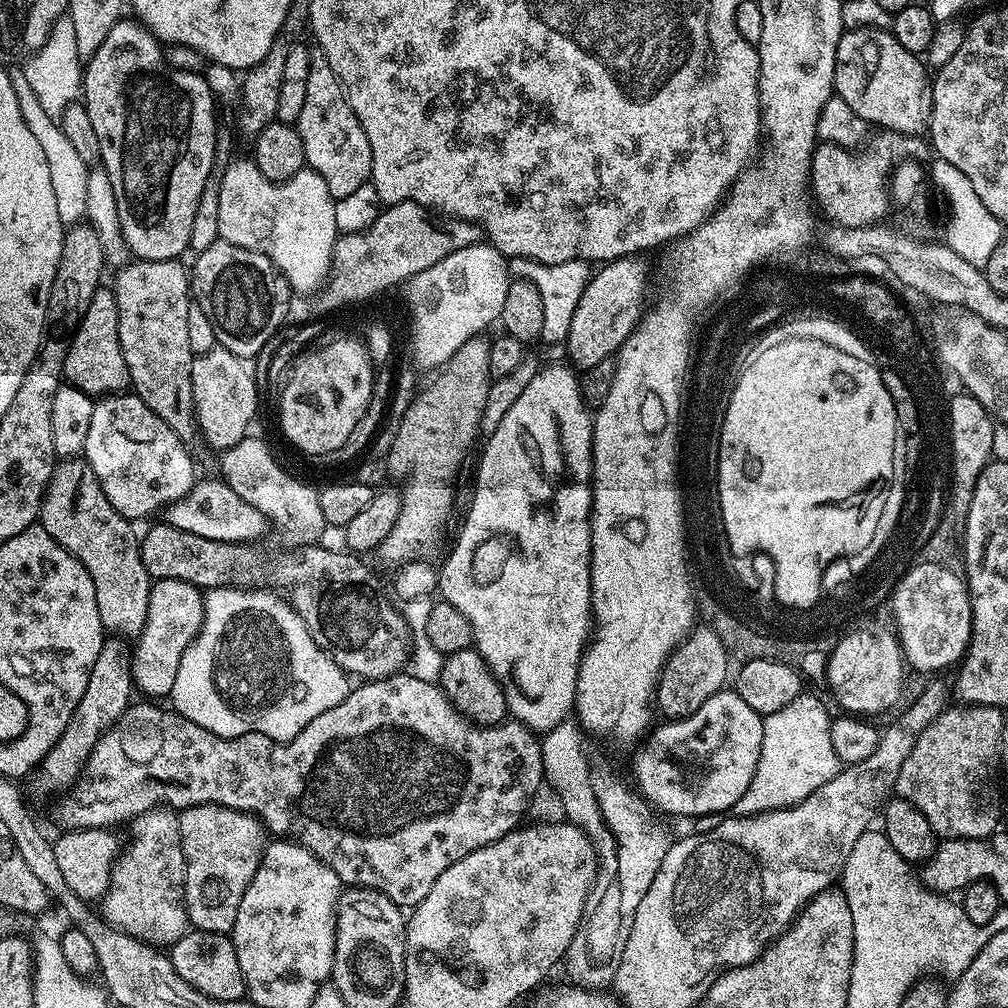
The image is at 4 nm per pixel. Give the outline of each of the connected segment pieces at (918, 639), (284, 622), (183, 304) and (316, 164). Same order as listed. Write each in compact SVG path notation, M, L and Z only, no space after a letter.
M915 563L902 575L891 596L897 639L905 663L920 672L934 672L963 659L972 637L972 603L965 579L938 563Z
M210 588L204 592L204 624L200 628L200 633L194 638L194 642L186 650L186 654L182 654L182 663L178 665L178 678L174 678L174 690L170 697L170 703L177 708L175 711L185 720L202 726L202 730L210 730L210 734L215 736L234 738L242 734L257 732L266 734L266 738L270 738L273 742L283 742L302 734L302 730L306 730L306 726L310 726L310 722L314 722L314 718L318 718L318 714L323 714L326 710L331 710L333 706L338 706L338 702L342 702L348 697L349 691L349 677L316 645L314 638L310 638L302 618L298 618L298 614L287 601L280 599L270 590Z
M136 260L126 264L116 276L114 291L118 302L118 338L122 346L122 358L126 358L130 388L140 397L182 443L192 446L198 440L196 403L192 385L192 361L190 337L186 318L193 301L190 299L190 272L187 267L175 260Z
M320 51L312 52L310 58L310 75L306 77L306 103L302 114L298 114L294 127L302 138L305 165L317 172L326 182L335 201L346 198L358 190L358 186L369 183L372 178L372 155L366 130L358 122L354 110L348 104L348 96L340 85L338 74L330 70L330 62Z

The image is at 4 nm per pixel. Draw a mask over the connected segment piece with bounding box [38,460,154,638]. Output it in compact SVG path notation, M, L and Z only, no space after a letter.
M78 460L65 461L64 469L57 467L49 479L48 489L44 492L44 500L40 504L38 522L66 551L74 554L82 566L86 566L86 574L94 581L94 595L98 597L98 618L102 618L105 633L116 638L122 636L139 637L144 629L146 614L148 613L148 599L154 583L149 576L146 566L142 562L140 540L132 533L133 525L125 520L106 498L100 485L100 479L94 475L87 464Z

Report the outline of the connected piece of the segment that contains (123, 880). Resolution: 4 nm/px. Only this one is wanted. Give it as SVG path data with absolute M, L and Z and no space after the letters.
M165 807L155 808L137 816L134 827L136 841L132 844L132 853L115 865L112 883L102 897L102 916L113 928L131 936L158 946L171 946L181 940L190 928L184 907L184 862L179 842L179 815Z

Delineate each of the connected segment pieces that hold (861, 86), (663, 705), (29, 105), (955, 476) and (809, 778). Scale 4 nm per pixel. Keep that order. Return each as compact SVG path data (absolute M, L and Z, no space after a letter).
M850 28L845 31L838 42L838 50L836 51L834 92L835 95L842 98L842 102L846 102L846 106L850 106L850 110L854 110L854 114L858 114L858 118L864 120L865 125L872 126L872 124L877 124L880 128L889 128L892 134L911 136L913 138L919 137L919 132L923 133L928 127L928 119L932 113L932 80L930 79L929 69L926 67L925 61L917 53L902 47L898 42L898 38L892 36L891 31L882 28Z
M712 626L693 627L688 636L671 653L664 667L660 669L660 677L656 679L654 704L664 718L680 720L684 716L694 714L706 698L721 691L729 683L728 652L724 649L725 641L720 638Z
M16 66L8 73L10 86L14 86L14 95L18 98L18 110L22 110L22 118L26 118L26 127L34 133L38 146L42 146L42 154L46 154L46 162L50 166L50 182L54 186L54 198L58 201L58 218L62 218L65 226L76 226L87 217L86 186L89 169L86 162L74 150L74 146L60 129L60 121L50 118L45 108L38 102L33 87L26 80L23 67Z
M956 394L952 401L947 401L947 421L949 442L952 445L950 469L950 512L957 518L967 516L974 494L974 486L982 470L993 459L994 430L997 425L992 416L978 402L978 398L967 394Z
M795 696L788 704L777 712L764 716L762 730L762 754L758 758L758 766L754 770L754 778L750 778L750 786L742 798L730 809L733 816L757 816L760 812L773 812L779 808L788 808L805 800L818 786L830 782L842 765L834 754L834 745L830 742L830 726L832 720L828 716L829 709L825 705L816 704L813 699Z

